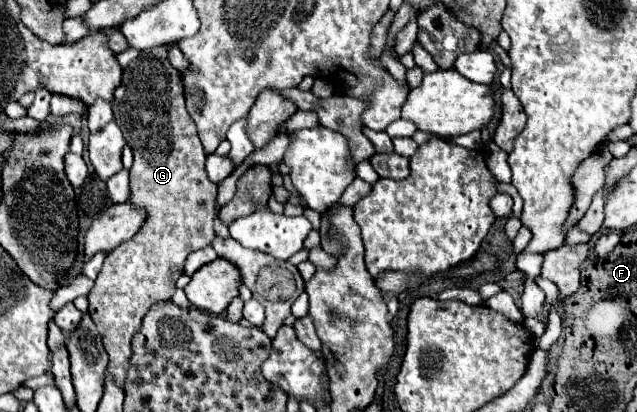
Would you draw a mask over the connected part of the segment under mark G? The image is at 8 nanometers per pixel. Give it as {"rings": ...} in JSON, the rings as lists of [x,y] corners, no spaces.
{"rings":[[[168,46],[144,50],[130,62],[124,68],[122,84],[116,88],[112,100],[114,120],[134,152],[130,202],[144,210],[144,224],[130,240],[108,252],[88,300],[90,314],[110,356],[108,368],[122,386],[132,354],[130,338],[138,330],[142,316],[152,302],[172,298],[176,280],[184,272],[186,256],[212,244],[216,238],[216,184],[206,176],[206,154],[196,124],[184,106],[180,72],[168,62],[166,50]]]}

